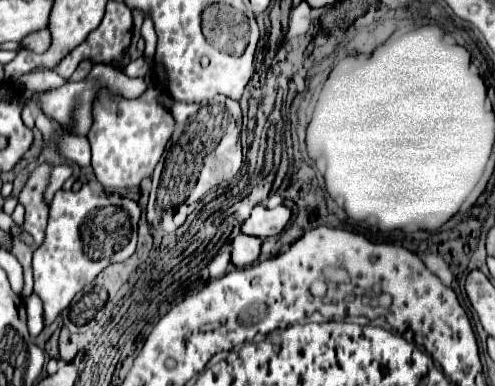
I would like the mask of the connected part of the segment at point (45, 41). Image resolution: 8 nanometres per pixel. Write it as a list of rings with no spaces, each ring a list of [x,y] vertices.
[[[37,31],[37,33],[31,33],[27,35],[21,45],[25,45],[27,49],[35,51],[35,53],[45,53],[45,49],[49,49],[51,45],[51,37],[49,37],[49,31]]]

